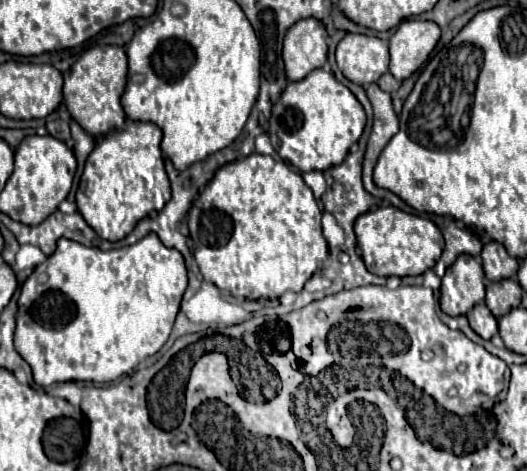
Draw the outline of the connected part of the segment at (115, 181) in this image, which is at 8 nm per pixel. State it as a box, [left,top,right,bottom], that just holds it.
[76,123,170,241]

